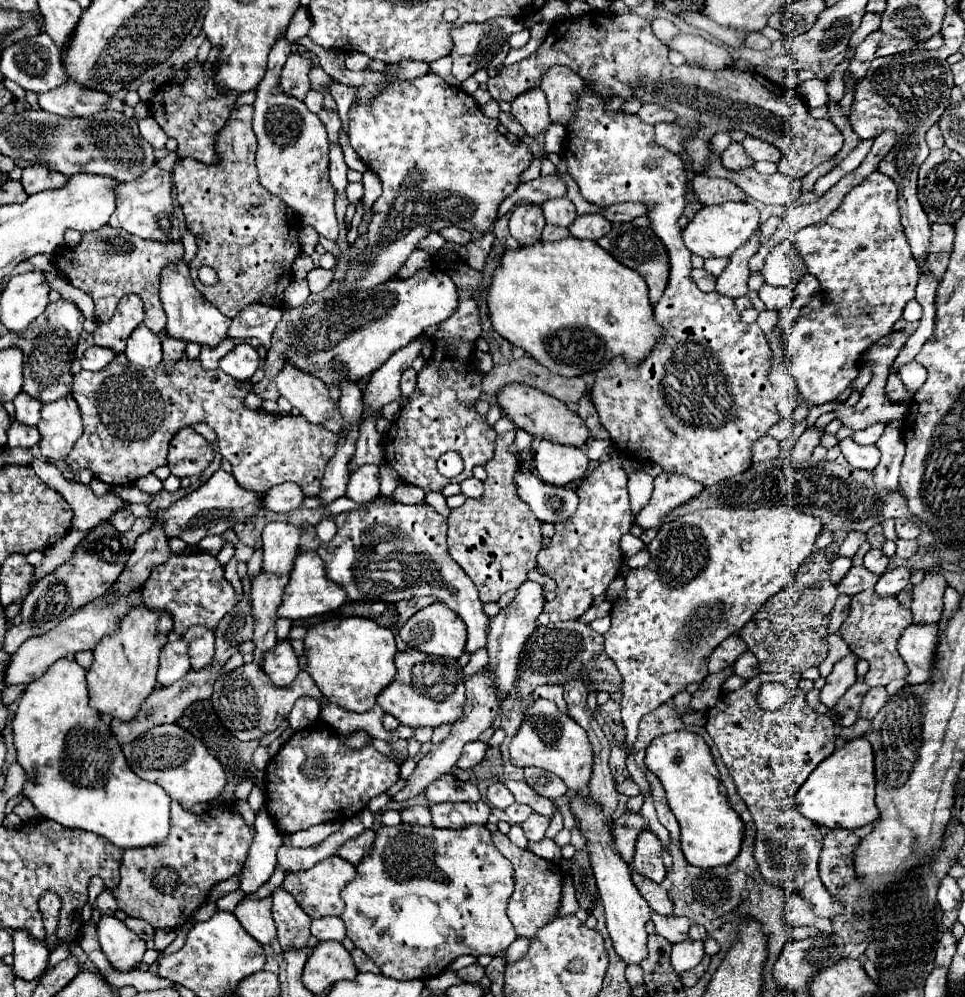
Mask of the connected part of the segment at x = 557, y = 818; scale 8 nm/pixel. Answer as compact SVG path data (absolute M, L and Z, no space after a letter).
M554 805L554 815L552 815L552 823L550 823L550 827L548 827L548 833L546 833L546 837L554 837L560 829L563 829L563 816L558 809L558 805Z

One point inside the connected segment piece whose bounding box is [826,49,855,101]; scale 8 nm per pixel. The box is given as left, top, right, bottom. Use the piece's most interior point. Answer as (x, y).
(835, 86)

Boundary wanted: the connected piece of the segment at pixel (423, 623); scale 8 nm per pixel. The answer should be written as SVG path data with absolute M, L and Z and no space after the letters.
M432 603L424 609L420 609L410 621L406 621L406 625L398 633L410 649L430 653L430 655L458 659L464 653L464 647L466 647L466 625L444 603Z

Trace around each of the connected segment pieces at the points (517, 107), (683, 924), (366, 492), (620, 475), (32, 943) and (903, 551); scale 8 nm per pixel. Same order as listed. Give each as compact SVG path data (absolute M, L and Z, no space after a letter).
M532 89L512 101L512 115L522 123L528 135L536 137L550 125L548 103L542 89Z
M652 913L652 921L656 925L656 933L664 939L668 939L670 943L680 943L684 939L688 939L688 929L690 929L690 921L684 917L662 917L658 913Z
M362 465L356 473L350 475L350 483L346 489L346 497L356 503L366 503L378 497L380 485L380 469L378 465Z
M612 453L608 463L600 463L578 487L580 505L576 513L556 525L552 545L538 553L536 567L556 581L556 599L544 605L538 617L540 625L578 619L592 601L602 595L608 585L616 579L624 555L620 551L620 537L632 527L630 495L626 489L628 477L622 471L622 457Z
M14 931L14 975L32 981L38 979L46 967L48 967L48 957L50 951L42 941L36 941L28 931Z
M898 539L898 549L896 549L896 555L902 557L902 559L910 559L916 551L918 551L918 543L916 541L904 541L904 539Z

